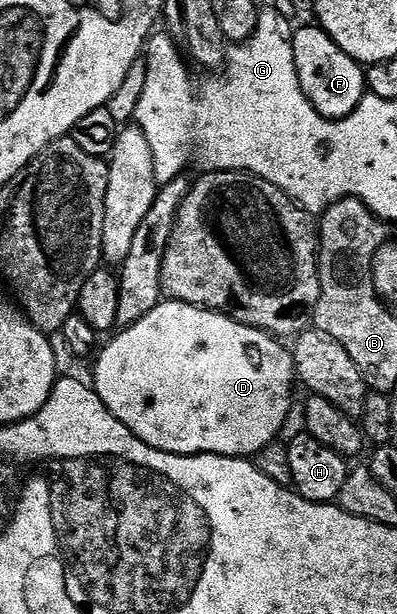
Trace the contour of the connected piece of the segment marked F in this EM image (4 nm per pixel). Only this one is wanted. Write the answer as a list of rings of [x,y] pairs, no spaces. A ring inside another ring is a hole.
[[[318,25],[297,26],[292,33],[294,61],[297,63],[298,81],[304,95],[312,102],[316,112],[327,119],[344,120],[352,115],[366,94],[366,71],[351,59]]]

